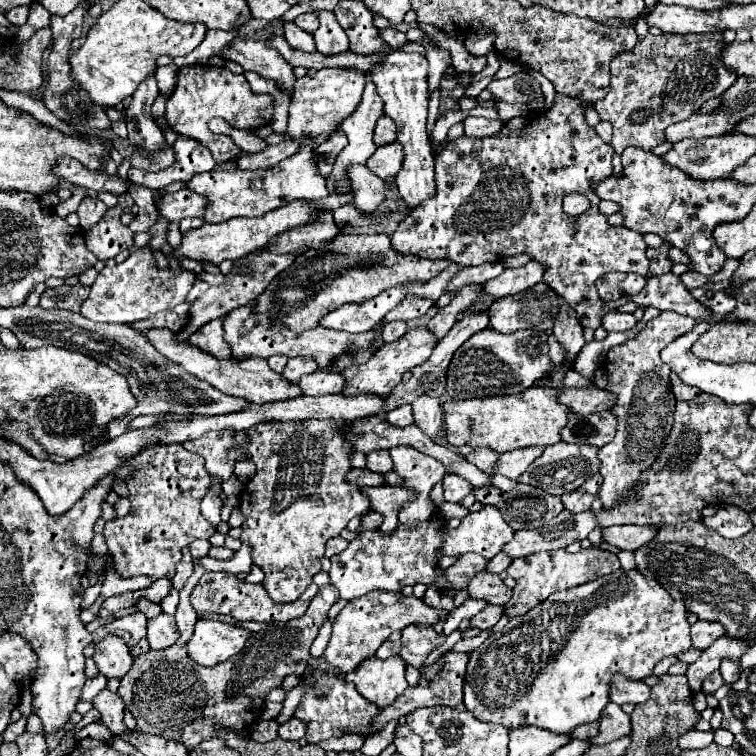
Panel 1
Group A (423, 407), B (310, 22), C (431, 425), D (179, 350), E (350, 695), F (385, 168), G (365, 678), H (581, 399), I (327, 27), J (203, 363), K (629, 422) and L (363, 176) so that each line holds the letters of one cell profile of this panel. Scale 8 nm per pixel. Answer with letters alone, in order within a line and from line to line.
A C
B
D J
E
F
G
H
I
K
L

